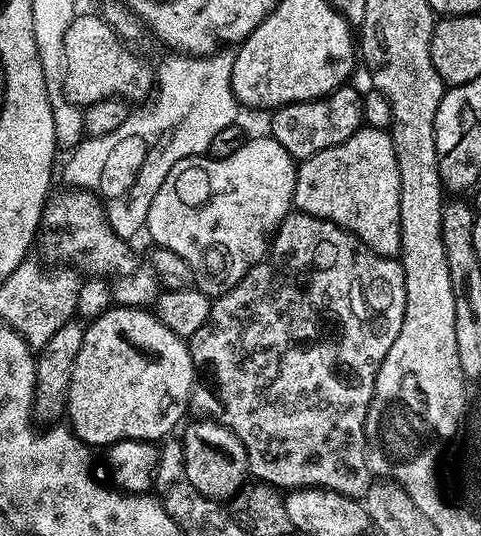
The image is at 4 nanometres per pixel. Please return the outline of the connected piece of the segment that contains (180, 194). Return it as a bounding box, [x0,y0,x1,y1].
[146,137,296,297]

